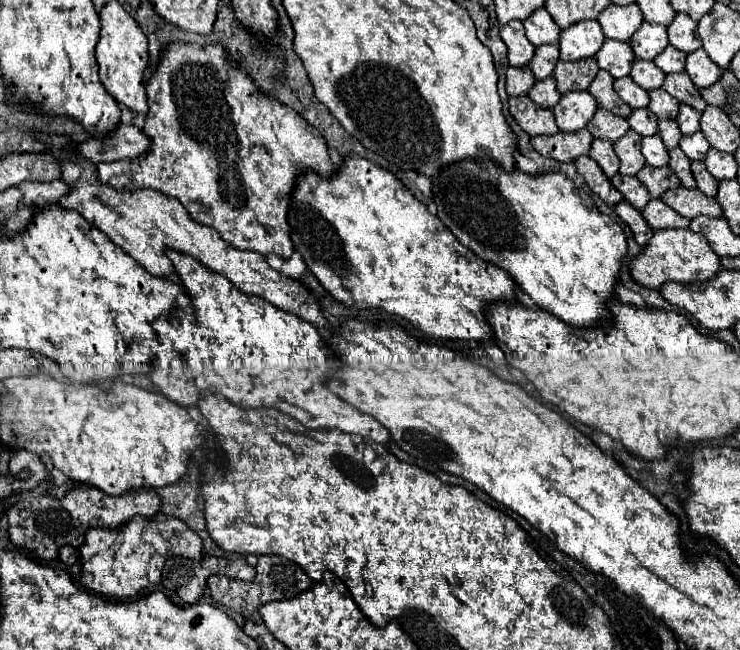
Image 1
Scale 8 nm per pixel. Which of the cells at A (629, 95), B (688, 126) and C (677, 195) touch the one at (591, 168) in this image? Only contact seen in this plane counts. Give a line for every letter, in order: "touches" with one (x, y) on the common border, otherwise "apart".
A: apart
B: apart
C: apart

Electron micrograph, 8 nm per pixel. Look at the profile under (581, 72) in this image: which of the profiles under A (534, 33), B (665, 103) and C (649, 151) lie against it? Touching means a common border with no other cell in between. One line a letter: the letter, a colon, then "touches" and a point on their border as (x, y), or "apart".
A: apart
B: apart
C: apart

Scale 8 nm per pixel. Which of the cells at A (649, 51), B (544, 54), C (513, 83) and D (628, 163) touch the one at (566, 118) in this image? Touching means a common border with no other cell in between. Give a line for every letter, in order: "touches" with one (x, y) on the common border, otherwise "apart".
A: apart
B: apart
C: apart
D: apart

